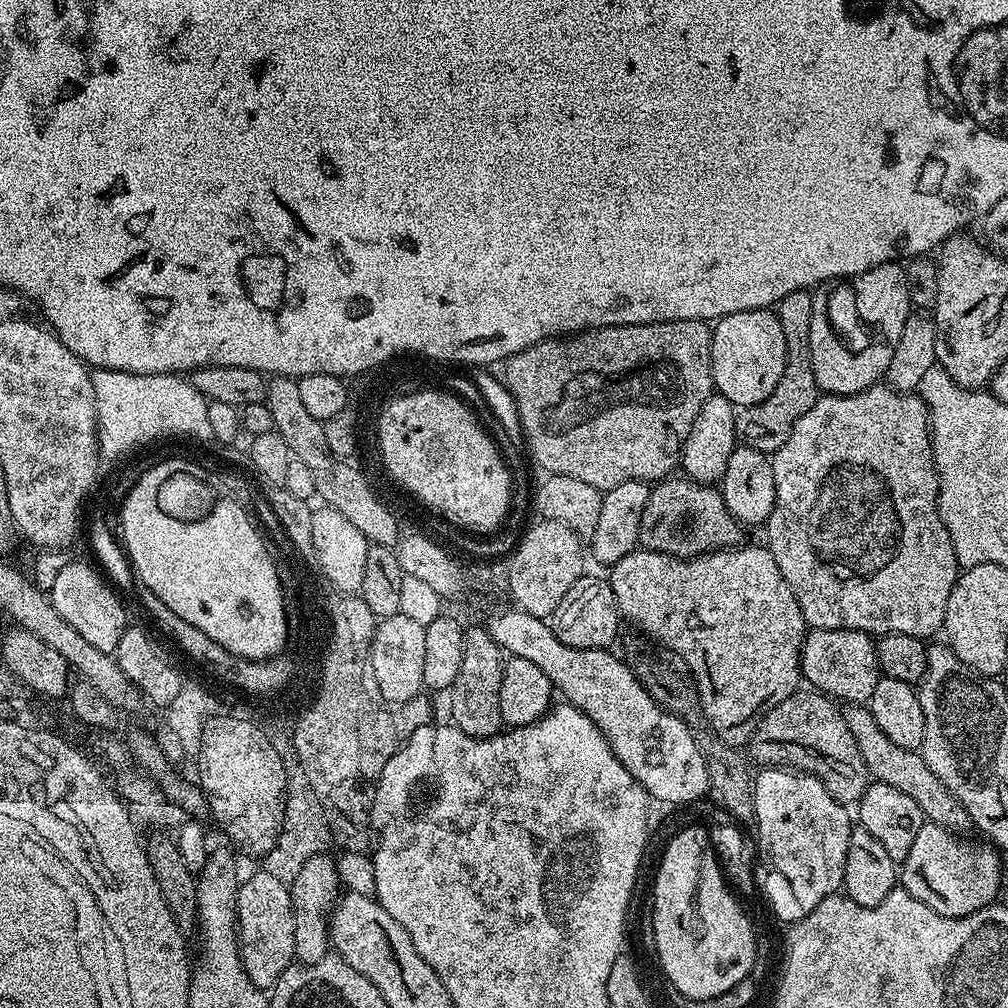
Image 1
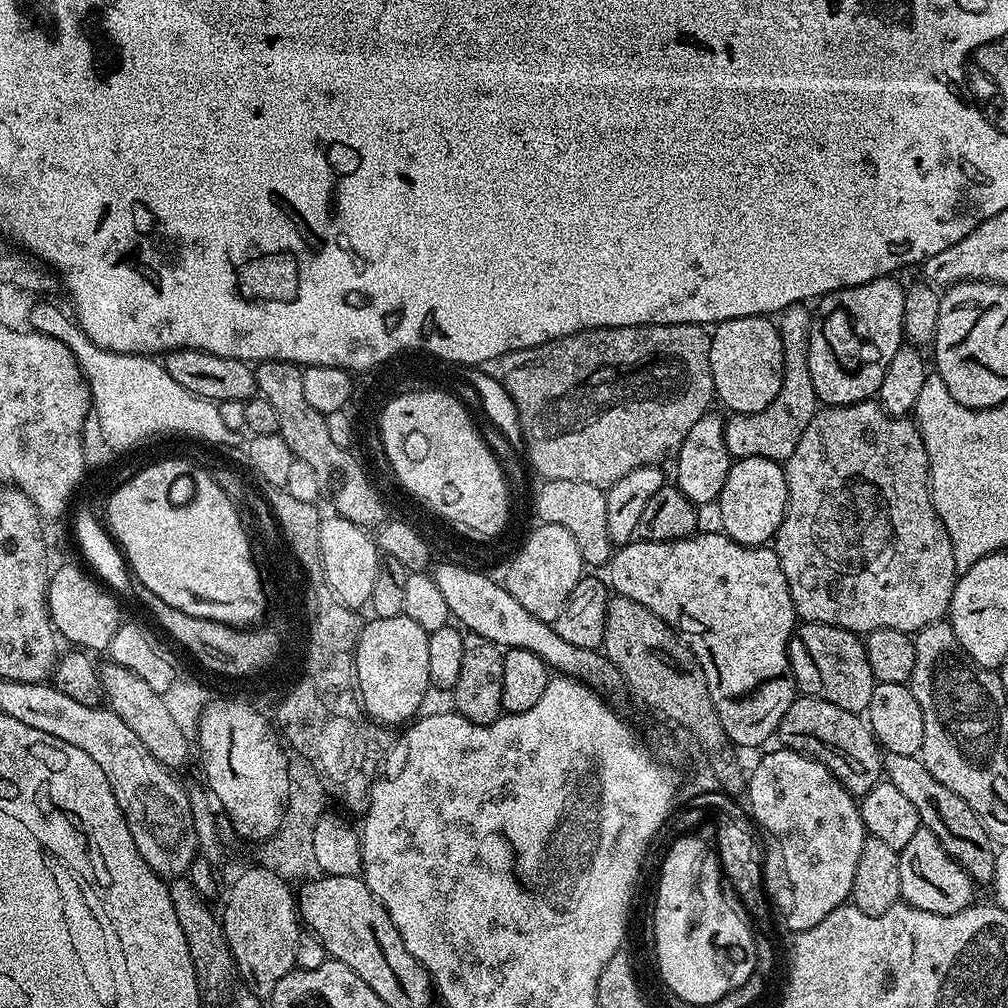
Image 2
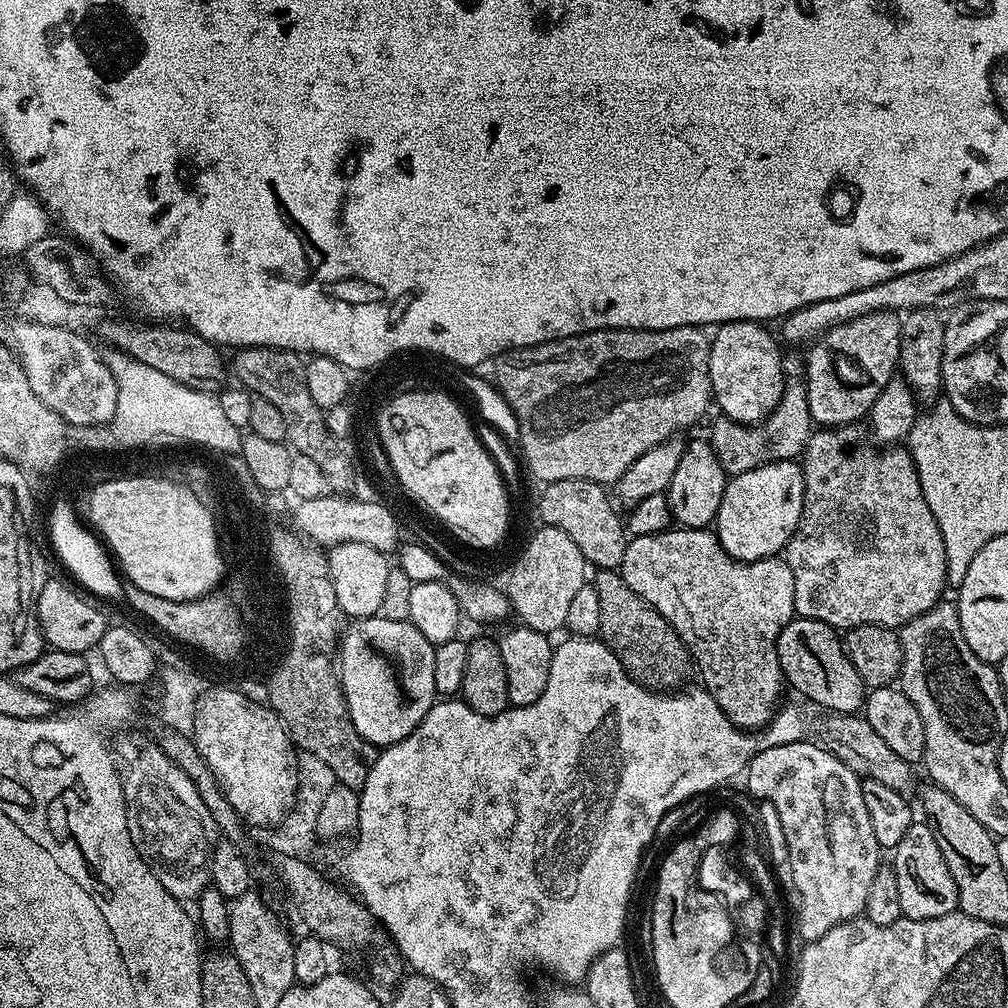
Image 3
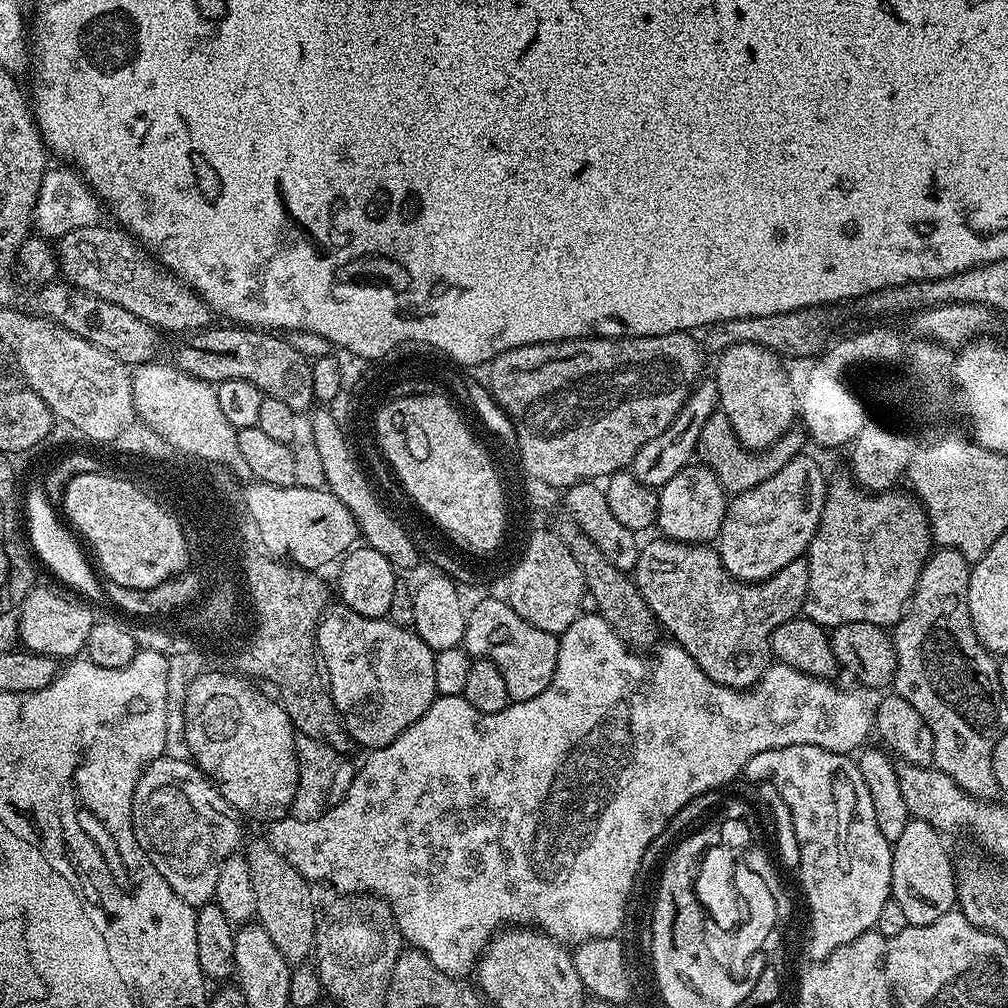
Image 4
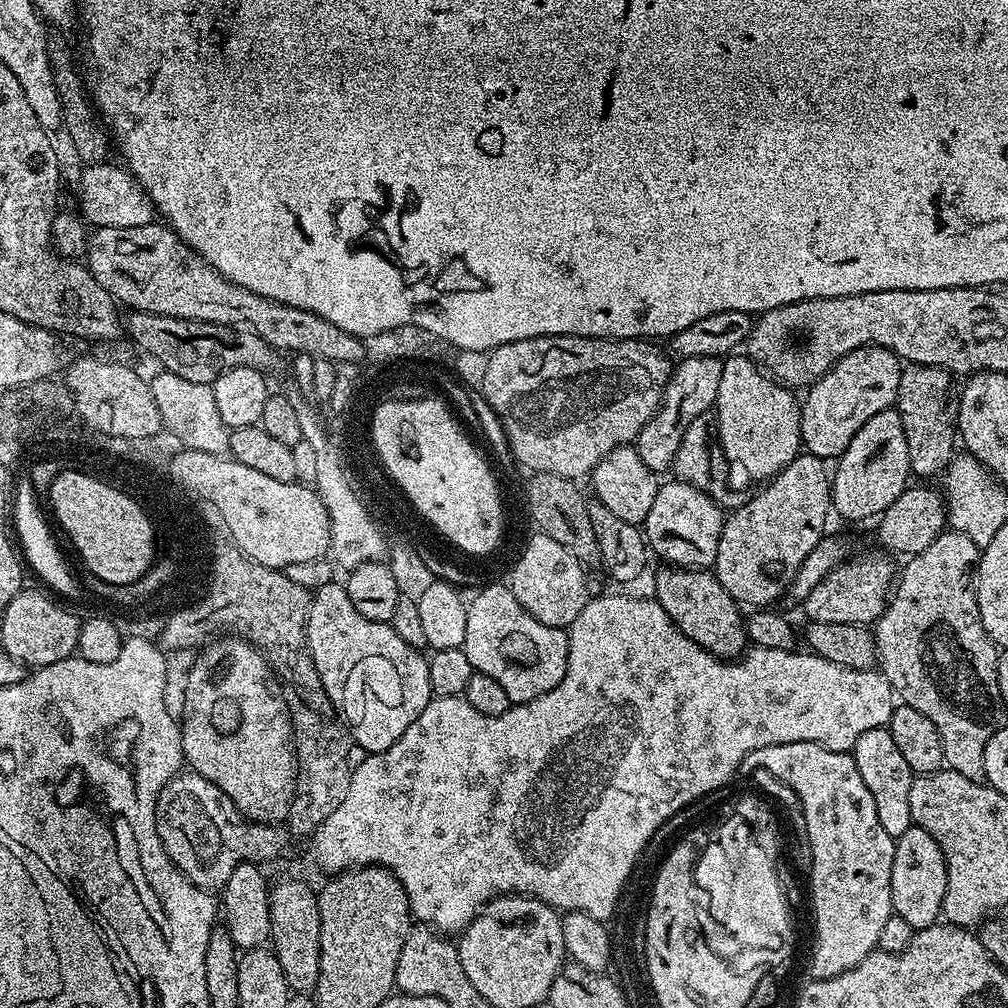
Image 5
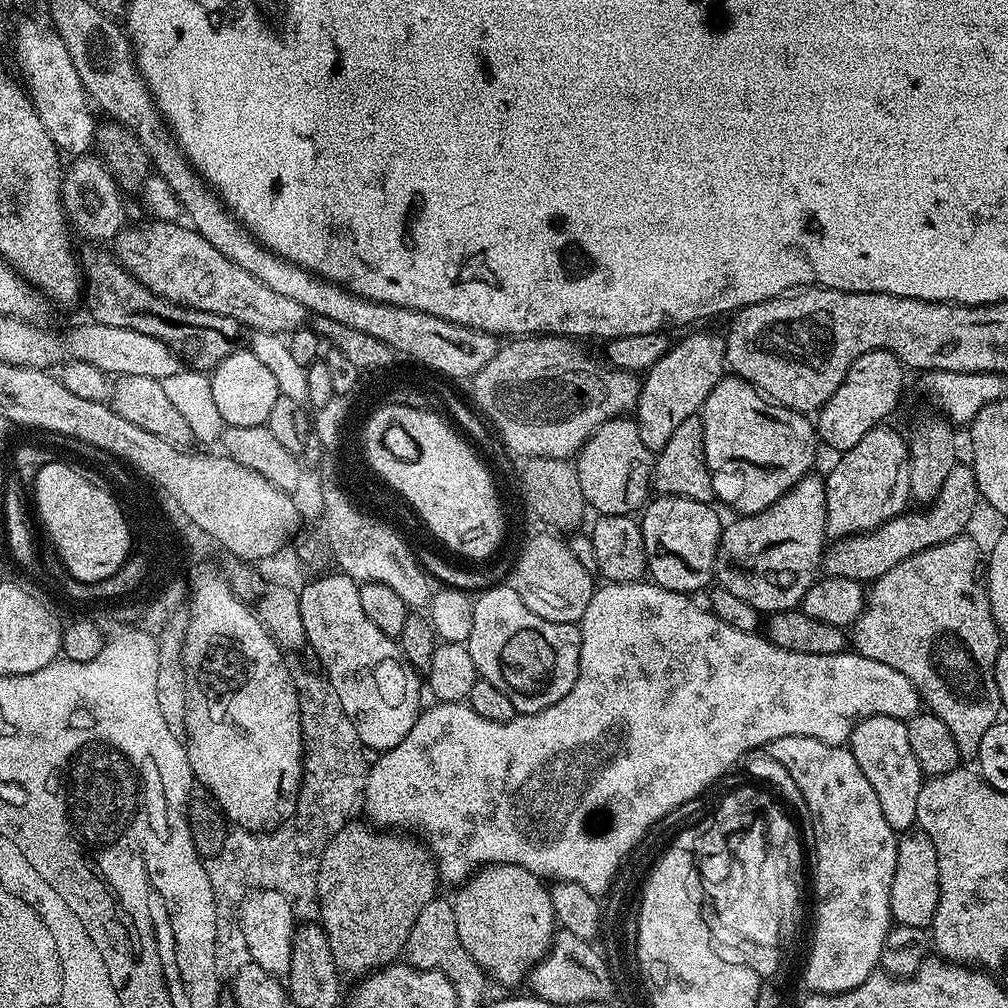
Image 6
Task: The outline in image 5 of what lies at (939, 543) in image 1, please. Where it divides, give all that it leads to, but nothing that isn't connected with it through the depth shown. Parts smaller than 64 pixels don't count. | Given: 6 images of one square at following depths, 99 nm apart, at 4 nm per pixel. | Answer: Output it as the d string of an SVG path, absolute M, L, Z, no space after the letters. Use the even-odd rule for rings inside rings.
M868 552L865 556L853 555L833 569L808 597L802 601L802 608L812 622L842 622L843 624L871 625L884 613L884 606L894 587L894 568L888 565L889 557L875 556ZM888 559L888 560L887 560Z

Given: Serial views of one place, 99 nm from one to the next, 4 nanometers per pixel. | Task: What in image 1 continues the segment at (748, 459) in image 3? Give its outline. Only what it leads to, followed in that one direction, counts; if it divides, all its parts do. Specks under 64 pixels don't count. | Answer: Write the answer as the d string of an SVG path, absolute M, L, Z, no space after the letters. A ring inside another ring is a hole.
M791 292L782 298L774 308L778 322L782 326L782 334L786 338L786 362L782 370L782 378L778 378L778 386L774 386L774 394L762 402L740 408L736 414L736 438L745 448L753 448L765 454L777 452L790 438L790 430L814 406L818 398L818 389L814 370L808 353L810 342L810 318L812 317L812 292Z

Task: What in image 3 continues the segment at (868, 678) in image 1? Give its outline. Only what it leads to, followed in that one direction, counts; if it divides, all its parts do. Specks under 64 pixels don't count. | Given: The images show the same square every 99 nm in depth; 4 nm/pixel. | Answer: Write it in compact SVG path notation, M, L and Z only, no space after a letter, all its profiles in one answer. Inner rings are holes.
M794 618L784 627L782 634L778 634L776 645L778 646L778 662L784 671L784 678L789 689L797 688L800 691L797 693L803 699L815 704L817 709L829 708L827 711L832 714L856 714L863 709L866 686L858 670L854 670L854 662L850 662L841 633L837 629L826 622Z

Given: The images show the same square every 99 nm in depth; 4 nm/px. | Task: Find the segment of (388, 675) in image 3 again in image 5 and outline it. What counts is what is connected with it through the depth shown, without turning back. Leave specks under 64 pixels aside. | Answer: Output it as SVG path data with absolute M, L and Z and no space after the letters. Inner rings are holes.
M343 583L324 584L320 589L315 589L308 611L308 649L314 656L314 663L322 677L322 686L333 709L344 715L340 716L347 725L350 736L369 754L384 752L394 746L394 742L406 734L406 726L410 726L410 722L414 722L414 718L418 718L418 714L422 714L422 710L426 710L428 703L434 699L425 653L402 642L402 638L394 634L391 623L374 622L358 614Z

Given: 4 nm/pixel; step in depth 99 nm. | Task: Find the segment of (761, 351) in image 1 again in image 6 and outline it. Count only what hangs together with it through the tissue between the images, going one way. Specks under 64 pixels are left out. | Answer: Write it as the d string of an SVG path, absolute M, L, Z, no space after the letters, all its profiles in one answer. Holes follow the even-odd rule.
M725 374L710 390L704 407L699 413L704 427L704 460L714 474L725 472L740 479L740 493L736 496L736 512L741 516L753 516L778 502L803 476L809 475L816 464L816 444L818 433L813 421L803 412L795 412L780 404L773 404L764 393L753 384L748 384L740 376Z

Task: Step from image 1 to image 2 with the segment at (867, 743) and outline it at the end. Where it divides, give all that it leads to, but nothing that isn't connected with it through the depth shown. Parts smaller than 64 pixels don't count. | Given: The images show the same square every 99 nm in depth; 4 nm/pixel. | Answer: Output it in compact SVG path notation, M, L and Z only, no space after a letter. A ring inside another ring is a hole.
M887 754L882 760L882 772L887 783L898 786L898 791L914 805L914 810L918 810L921 825L930 829L940 839L940 845L956 861L964 865L964 869L968 871L973 881L986 880L988 882L993 879L996 852L992 837L988 835L988 831L982 826L974 810L970 810L970 806L966 806L966 802L962 802L962 798L958 798L954 790L942 786L942 782L938 782L938 778L934 778L934 774L926 770L924 761L919 756Z

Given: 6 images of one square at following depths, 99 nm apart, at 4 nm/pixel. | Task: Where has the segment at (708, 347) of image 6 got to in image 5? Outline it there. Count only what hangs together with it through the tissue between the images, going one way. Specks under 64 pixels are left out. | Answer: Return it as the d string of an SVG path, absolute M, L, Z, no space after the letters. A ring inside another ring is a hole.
M703 356L702 358L686 358L680 360L673 367L672 377L668 379L668 385L664 388L664 397L660 408L642 426L642 430L636 435L634 447L638 458L650 466L650 470L657 474L666 473L674 462L674 454L678 454L678 446L682 443L682 434L686 434L686 426L703 412L712 412L718 394L718 382L722 382L722 366L724 360L718 356Z

